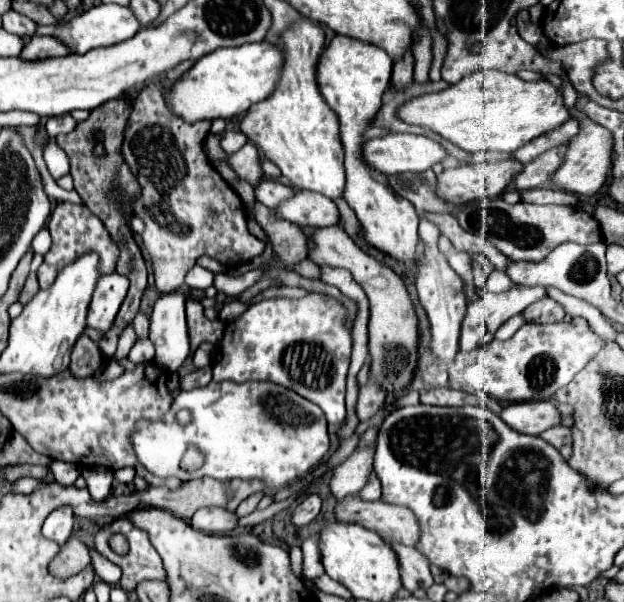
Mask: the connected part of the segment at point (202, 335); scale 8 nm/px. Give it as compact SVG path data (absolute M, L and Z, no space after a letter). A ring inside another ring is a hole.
M194 299L186 301L186 321L188 321L188 337L192 343L192 349L198 349L198 345L204 341L218 343L224 335L224 323L218 319L208 321L200 301L194 301Z

